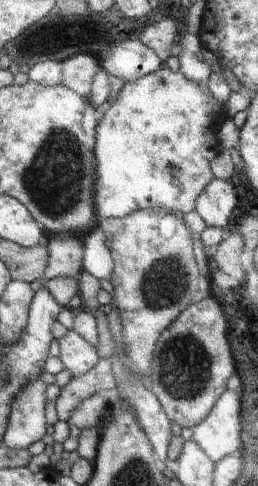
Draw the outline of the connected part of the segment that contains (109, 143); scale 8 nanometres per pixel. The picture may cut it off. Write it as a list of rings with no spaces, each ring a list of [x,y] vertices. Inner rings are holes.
[[[161,68],[158,72],[146,75],[132,83],[126,83],[124,89],[119,89],[120,97],[114,105],[108,106],[105,113],[98,115],[98,125],[96,131],[96,149],[95,155],[98,163],[98,182],[97,182],[97,195],[96,205],[99,218],[123,219],[138,211],[145,211],[150,209],[165,210],[170,214],[184,214],[195,211],[197,200],[209,188],[210,183],[216,178],[212,172],[212,161],[219,155],[222,146],[218,140],[219,130],[223,123],[223,116],[225,116],[226,108],[225,103],[220,102],[208,88],[202,84],[191,81],[186,75],[180,72],[174,72],[169,68]]]

